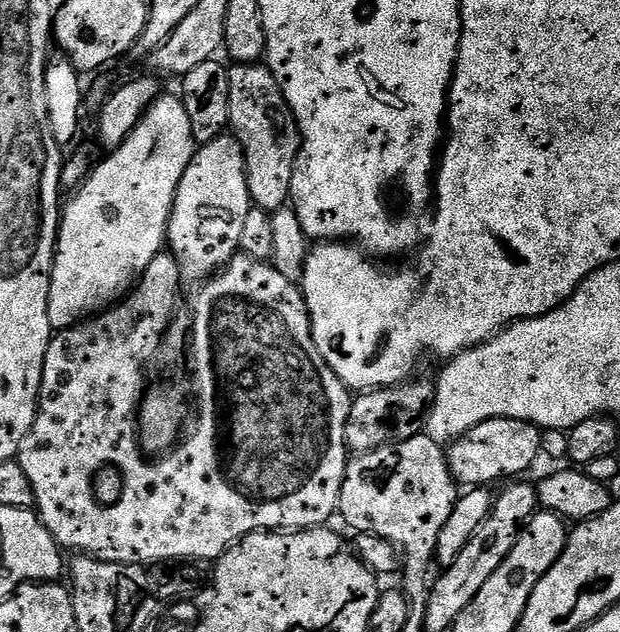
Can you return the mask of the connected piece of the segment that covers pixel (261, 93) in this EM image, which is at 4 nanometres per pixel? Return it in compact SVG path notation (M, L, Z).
M264 63L233 64L229 77L229 128L245 150L249 199L256 207L274 214L291 200L293 176L301 158L301 131L281 83Z

